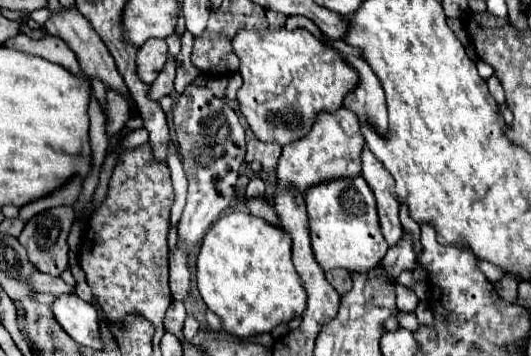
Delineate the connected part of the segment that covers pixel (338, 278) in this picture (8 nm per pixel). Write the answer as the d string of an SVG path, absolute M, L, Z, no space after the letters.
M343 268L327 270L325 276L327 276L327 280L333 284L333 288L335 288L339 294L345 294L345 292L351 290L351 272L349 272L349 270L343 270Z

